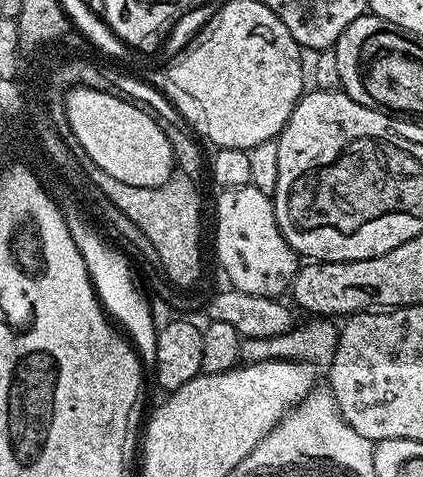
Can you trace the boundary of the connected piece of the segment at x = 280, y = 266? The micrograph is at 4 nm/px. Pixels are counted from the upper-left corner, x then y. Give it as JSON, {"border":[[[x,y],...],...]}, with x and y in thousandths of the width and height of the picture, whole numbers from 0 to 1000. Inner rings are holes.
{"border":[[[593,386],[527,398],[518,409],[522,413],[511,421],[511,539],[520,545],[532,577],[548,587],[546,604],[591,618],[669,625],[700,583],[704,532],[686,518],[686,509],[676,509],[657,476],[641,411],[610,400],[610,392]]]}

